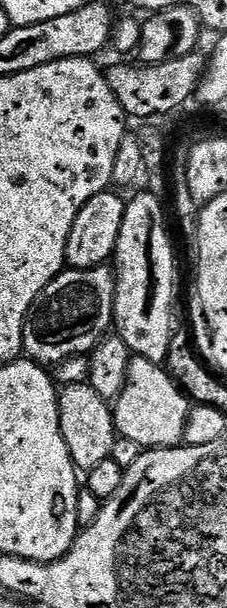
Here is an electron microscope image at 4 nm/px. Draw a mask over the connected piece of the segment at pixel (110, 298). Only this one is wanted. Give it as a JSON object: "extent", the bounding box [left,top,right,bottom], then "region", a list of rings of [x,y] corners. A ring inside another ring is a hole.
{"extent":[22,265,116,368],"region":[[[109,265],[87,270],[63,269],[30,305],[22,329],[22,349],[27,359],[54,368],[70,357],[89,355],[111,333],[114,325],[116,284]]]}

